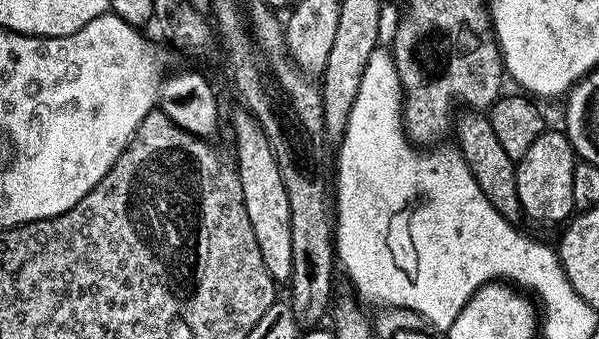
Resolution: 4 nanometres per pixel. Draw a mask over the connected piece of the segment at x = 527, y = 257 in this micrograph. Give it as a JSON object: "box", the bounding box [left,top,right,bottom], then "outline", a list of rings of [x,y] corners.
{"box":[334,52,550,323],"outline":[[[374,52],[369,57],[368,66],[358,87],[358,95],[352,104],[350,119],[343,137],[339,138],[340,158],[336,161],[336,185],[334,181],[334,253],[344,263],[345,269],[350,273],[351,279],[360,291],[359,296],[376,303],[395,303],[405,309],[415,309],[424,318],[450,323],[462,311],[462,307],[476,294],[476,290],[484,285],[503,279],[508,283],[520,283],[528,277],[532,287],[546,283],[546,275],[550,272],[549,266],[544,266],[544,249],[536,241],[531,241],[524,233],[516,230],[517,226],[508,221],[486,199],[482,188],[478,187],[474,175],[470,171],[460,153],[455,148],[436,149],[440,147],[417,147],[404,131],[402,120],[402,90],[399,80],[392,79],[385,89],[380,89],[380,53]]]}

